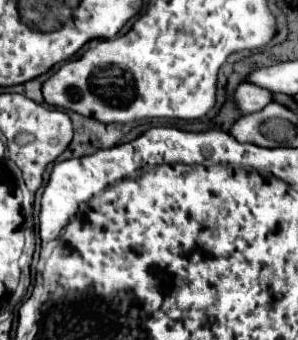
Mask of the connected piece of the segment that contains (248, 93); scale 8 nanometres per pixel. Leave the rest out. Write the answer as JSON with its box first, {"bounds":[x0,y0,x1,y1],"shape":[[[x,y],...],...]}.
{"bounds":[235,83,273,113],"shape":[[[241,83],[235,91],[235,99],[243,113],[255,113],[261,111],[265,105],[269,105],[269,101],[273,101],[273,93],[259,85]]]}

